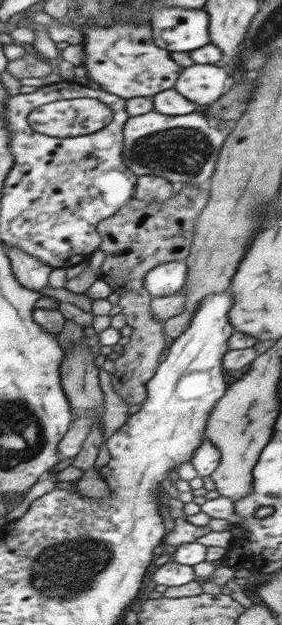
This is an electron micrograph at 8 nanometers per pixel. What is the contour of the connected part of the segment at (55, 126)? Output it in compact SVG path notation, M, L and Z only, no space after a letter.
M89 97L63 99L46 103L32 110L28 116L30 127L49 137L68 138L89 135L112 121L113 111L105 103Z

